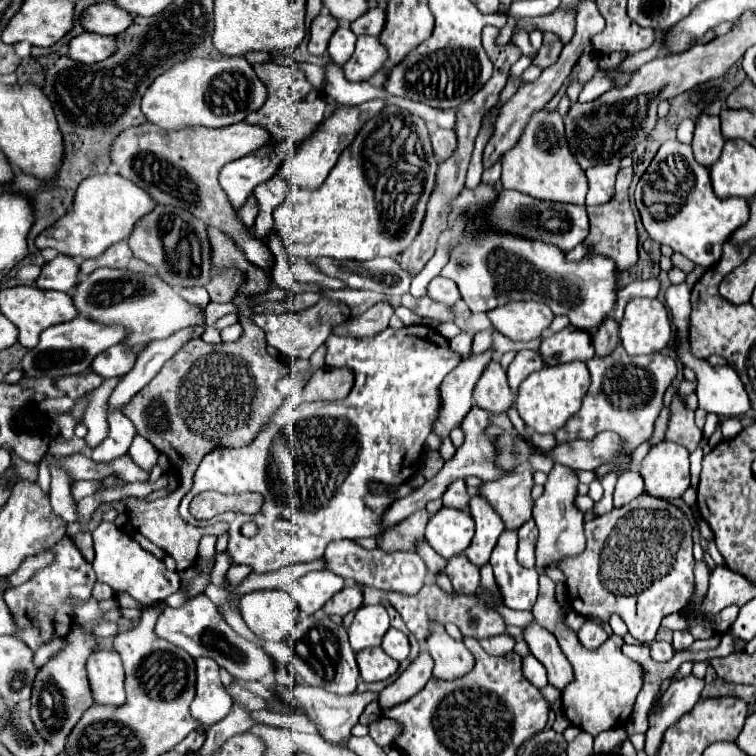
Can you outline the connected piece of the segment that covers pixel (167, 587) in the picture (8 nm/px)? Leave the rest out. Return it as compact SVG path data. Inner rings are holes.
M102 522L92 532L92 538L94 538L94 550L96 550L96 558L92 562L94 572L100 582L110 584L116 592L128 592L138 602L152 606L162 602L164 598L168 598L180 588L178 575L175 575L174 580L174 572L170 572L164 566L164 562L154 558L150 552L146 552L134 538L120 532L112 522Z

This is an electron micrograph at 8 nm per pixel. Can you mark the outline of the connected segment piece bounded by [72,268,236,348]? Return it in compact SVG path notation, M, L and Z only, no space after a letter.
M100 268L88 274L86 278L80 278L72 300L78 314L84 314L94 322L100 322L106 326L122 324L126 328L126 338L122 340L126 348L138 348L138 346L150 344L152 340L168 338L172 332L178 332L180 328L194 326L194 324L204 324L202 340L210 344L218 344L220 332L216 328L216 320L222 318L224 314L236 312L236 306L232 302L226 302L226 304L210 302L206 308L206 322L204 322L202 310L192 308L192 304L180 298L180 294L172 286L162 282L158 276L128 274L126 270L112 270L112 268Z

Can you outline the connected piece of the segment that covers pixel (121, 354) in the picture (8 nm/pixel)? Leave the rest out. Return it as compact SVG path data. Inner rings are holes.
M116 344L116 346L108 348L106 352L98 354L98 356L94 358L94 362L92 362L90 368L92 368L98 376L102 376L102 378L124 376L124 374L128 374L128 372L132 370L134 360L136 360L136 352L134 352L134 356L128 356L128 354L124 352L124 346Z

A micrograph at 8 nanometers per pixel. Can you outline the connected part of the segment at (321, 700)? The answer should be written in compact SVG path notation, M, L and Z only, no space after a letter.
M274 682L274 684L266 684L266 688L272 690L274 694L278 694L284 702L298 702L300 708L306 712L306 716L316 724L318 734L324 740L328 740L330 744L340 746L340 748L346 748L346 742L352 736L350 730L358 724L358 718L364 712L366 704L376 698L376 694L372 694L372 692L364 692L364 694L354 692L352 696L338 696L338 694L332 694L324 688L314 688L308 684L296 684L294 688L282 688L280 684Z

